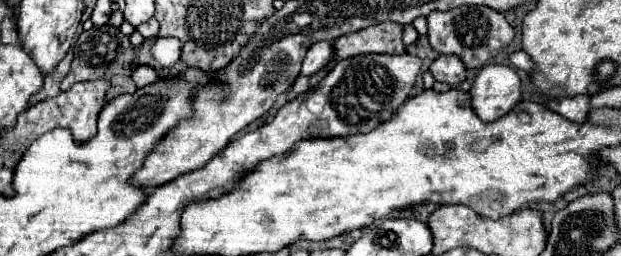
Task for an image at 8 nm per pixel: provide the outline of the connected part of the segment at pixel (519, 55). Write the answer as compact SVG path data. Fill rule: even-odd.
M521 50L519 52L513 52L513 54L509 54L509 62L515 66L515 68L521 68L521 70L525 70L525 72L531 72L533 70L533 62L529 60L529 56L527 54L523 54Z

